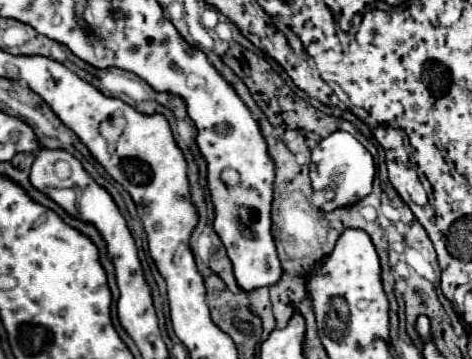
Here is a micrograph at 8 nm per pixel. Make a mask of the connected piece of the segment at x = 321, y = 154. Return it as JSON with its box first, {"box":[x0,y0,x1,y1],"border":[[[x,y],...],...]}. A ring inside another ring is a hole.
{"box":[310,132,376,212],"border":[[[334,132],[330,136],[326,136],[314,150],[312,150],[312,162],[310,162],[310,180],[312,180],[312,188],[314,192],[326,188],[326,186],[334,186],[336,190],[336,198],[328,204],[322,204],[320,210],[324,212],[332,212],[332,210],[340,210],[340,208],[348,208],[352,204],[356,204],[358,200],[366,198],[372,192],[372,182],[374,182],[374,174],[376,174],[376,166],[374,166],[374,158],[372,154],[348,132]],[[340,170],[342,178],[338,184],[334,184],[330,180],[332,172]]]}

